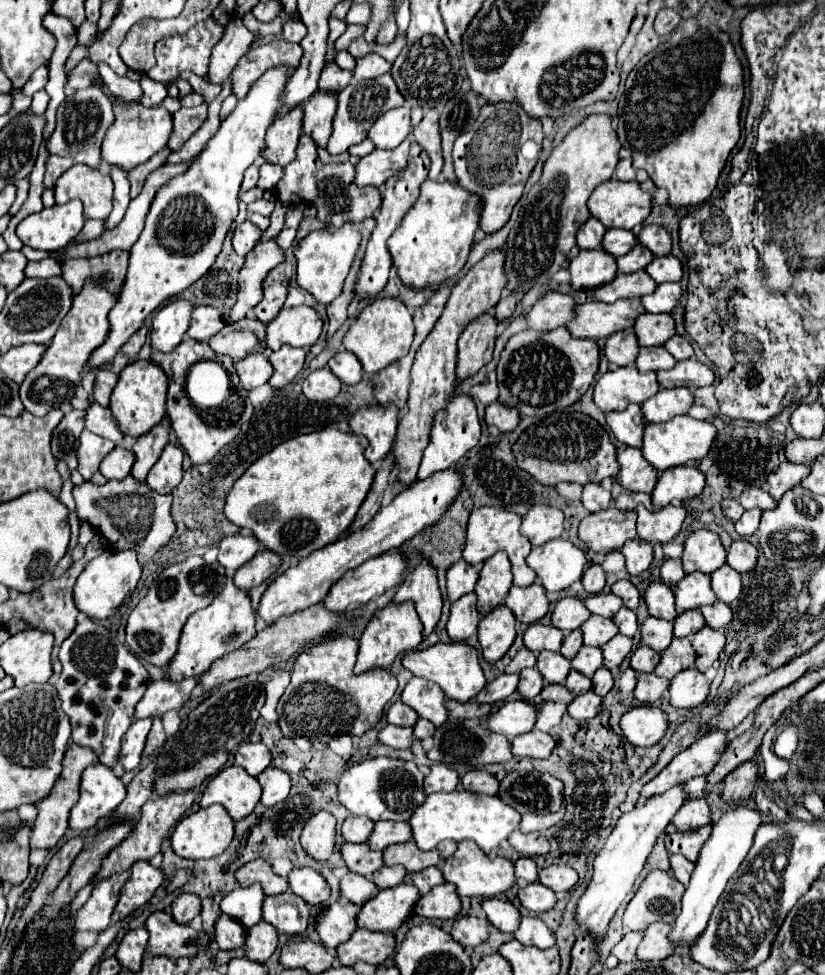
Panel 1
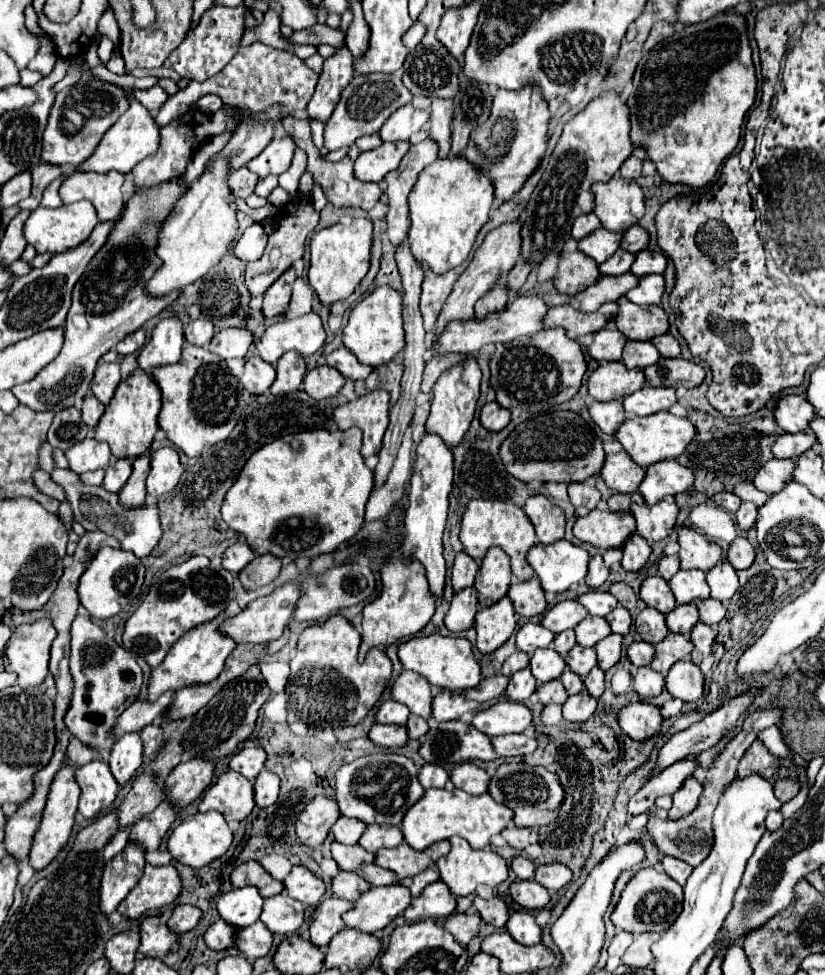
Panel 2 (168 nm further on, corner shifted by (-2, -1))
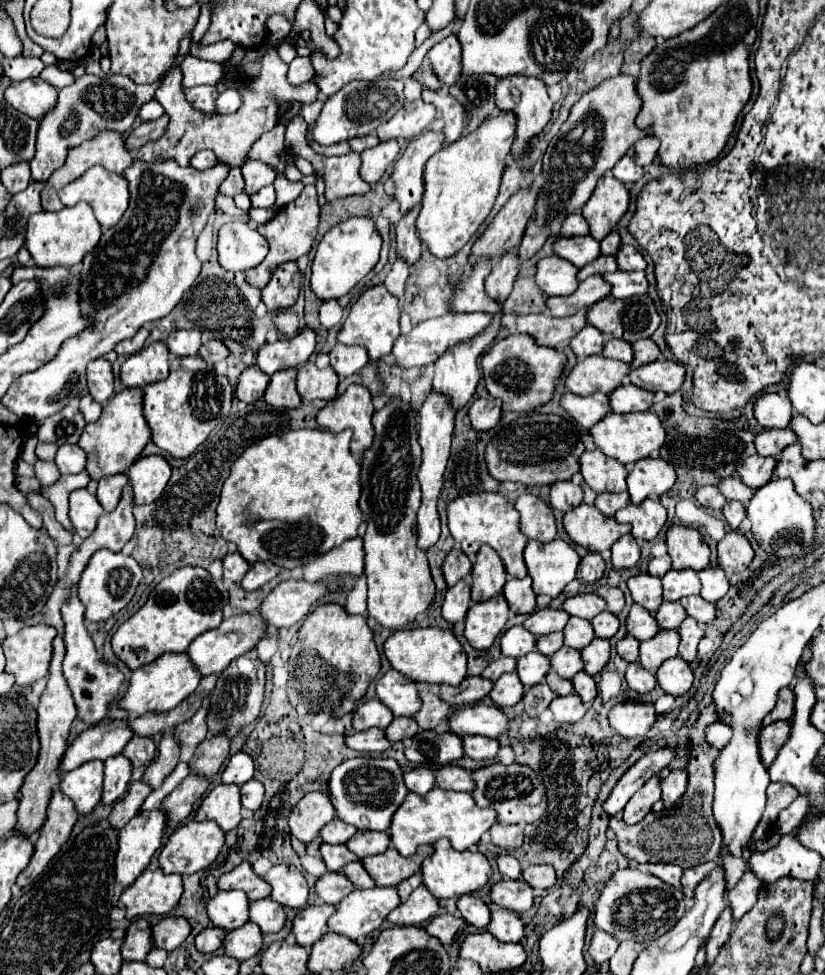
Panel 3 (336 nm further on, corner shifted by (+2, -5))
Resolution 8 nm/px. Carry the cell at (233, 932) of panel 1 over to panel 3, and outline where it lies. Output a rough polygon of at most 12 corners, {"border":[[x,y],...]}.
{"border":[[213,925],[195,937],[201,953],[213,953],[223,945],[225,931]]}

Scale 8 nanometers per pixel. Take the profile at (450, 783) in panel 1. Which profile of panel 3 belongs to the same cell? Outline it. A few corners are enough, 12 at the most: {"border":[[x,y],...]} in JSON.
{"border":[[413,767],[405,773],[409,791],[425,795],[435,787],[429,767]]}

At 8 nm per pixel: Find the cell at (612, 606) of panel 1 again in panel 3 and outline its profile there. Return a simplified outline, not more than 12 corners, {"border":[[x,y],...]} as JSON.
{"border":[[595,593],[569,597],[563,609],[573,617],[593,619],[605,609]]}

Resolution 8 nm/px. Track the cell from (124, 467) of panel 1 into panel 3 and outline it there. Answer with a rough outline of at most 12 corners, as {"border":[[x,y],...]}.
{"border":[[127,475],[99,481],[97,499],[105,511],[113,511],[127,485]]}

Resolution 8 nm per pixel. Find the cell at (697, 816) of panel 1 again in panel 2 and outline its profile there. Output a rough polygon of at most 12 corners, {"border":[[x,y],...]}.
{"border":[[687,779],[673,795],[671,819],[693,813],[703,785]]}

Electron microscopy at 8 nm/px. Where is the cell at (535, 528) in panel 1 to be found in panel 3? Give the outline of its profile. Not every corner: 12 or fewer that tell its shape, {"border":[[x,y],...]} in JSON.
{"border":[[519,495],[519,529],[527,539],[557,537],[551,507],[535,495]]}

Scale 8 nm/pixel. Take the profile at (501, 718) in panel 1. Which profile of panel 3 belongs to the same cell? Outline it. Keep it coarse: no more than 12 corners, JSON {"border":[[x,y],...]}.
{"border":[[495,705],[451,711],[449,731],[457,737],[499,737],[507,717]]}

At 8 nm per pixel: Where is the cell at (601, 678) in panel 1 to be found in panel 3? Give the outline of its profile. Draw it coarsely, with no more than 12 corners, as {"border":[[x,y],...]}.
{"border":[[575,673],[575,693],[589,705],[597,695],[593,677]]}

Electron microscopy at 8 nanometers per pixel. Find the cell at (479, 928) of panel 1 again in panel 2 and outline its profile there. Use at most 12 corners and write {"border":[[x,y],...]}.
{"border":[[455,913],[445,929],[465,947],[479,935],[481,917]]}

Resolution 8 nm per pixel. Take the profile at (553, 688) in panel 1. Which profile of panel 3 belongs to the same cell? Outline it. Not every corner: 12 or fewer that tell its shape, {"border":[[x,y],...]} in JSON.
{"border":[[545,681],[523,695],[529,717],[537,717],[555,699]]}

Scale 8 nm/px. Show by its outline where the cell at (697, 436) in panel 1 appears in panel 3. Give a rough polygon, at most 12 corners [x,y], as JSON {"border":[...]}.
{"border":[[653,411],[609,413],[589,429],[623,465],[653,455],[665,427]]}

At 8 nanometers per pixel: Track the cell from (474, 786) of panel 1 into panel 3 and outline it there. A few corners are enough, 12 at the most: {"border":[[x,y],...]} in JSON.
{"border":[[443,765],[435,773],[437,787],[473,791],[471,771]]}

